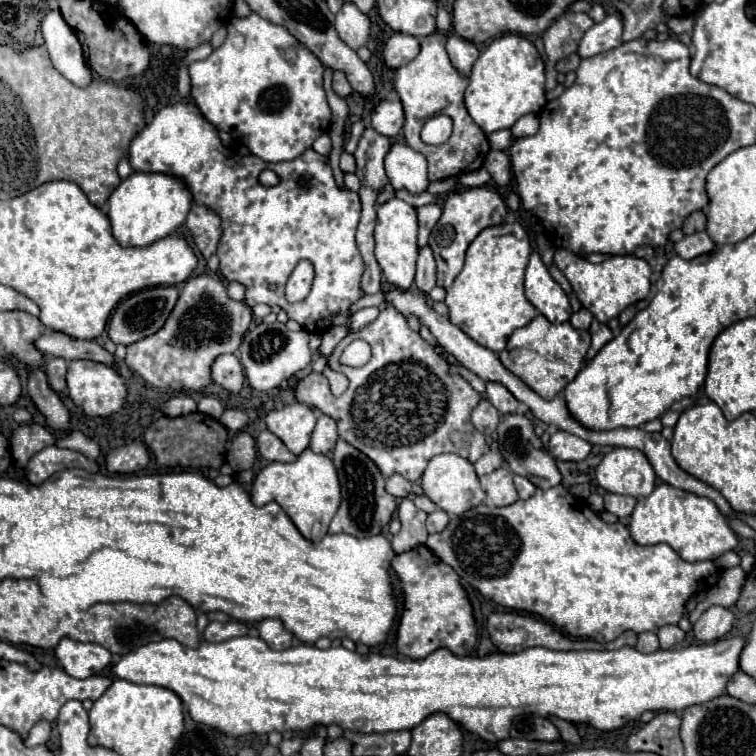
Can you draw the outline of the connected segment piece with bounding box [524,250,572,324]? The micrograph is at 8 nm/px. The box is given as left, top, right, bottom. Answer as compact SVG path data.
M534 250L530 254L530 262L526 266L526 298L530 304L546 316L552 324L562 324L570 318L572 306L566 292L560 288L558 282L550 276L548 268L544 266L540 254Z

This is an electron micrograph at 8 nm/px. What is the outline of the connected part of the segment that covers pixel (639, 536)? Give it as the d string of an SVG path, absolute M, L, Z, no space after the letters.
M658 484L654 492L646 498L638 498L638 504L630 516L630 534L632 538L646 544L668 544L672 546L686 562L698 560L714 560L720 554L734 550L738 544L736 534L728 526L726 518L720 514L716 504L704 496L696 496L692 492L684 492L680 488L672 488L670 484Z

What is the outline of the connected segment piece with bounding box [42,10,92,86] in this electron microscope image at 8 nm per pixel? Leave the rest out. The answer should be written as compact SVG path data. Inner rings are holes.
M50 10L42 18L42 36L54 68L72 84L88 86L92 82L92 70L84 60L82 44L60 16L60 10Z

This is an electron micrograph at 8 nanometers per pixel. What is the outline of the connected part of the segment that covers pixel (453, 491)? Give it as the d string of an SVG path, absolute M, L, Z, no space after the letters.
M438 454L428 462L428 468L424 470L422 476L422 490L434 504L438 504L442 510L446 510L452 516L464 514L466 510L482 504L482 500L486 498L484 490L480 488L474 464L456 454Z

